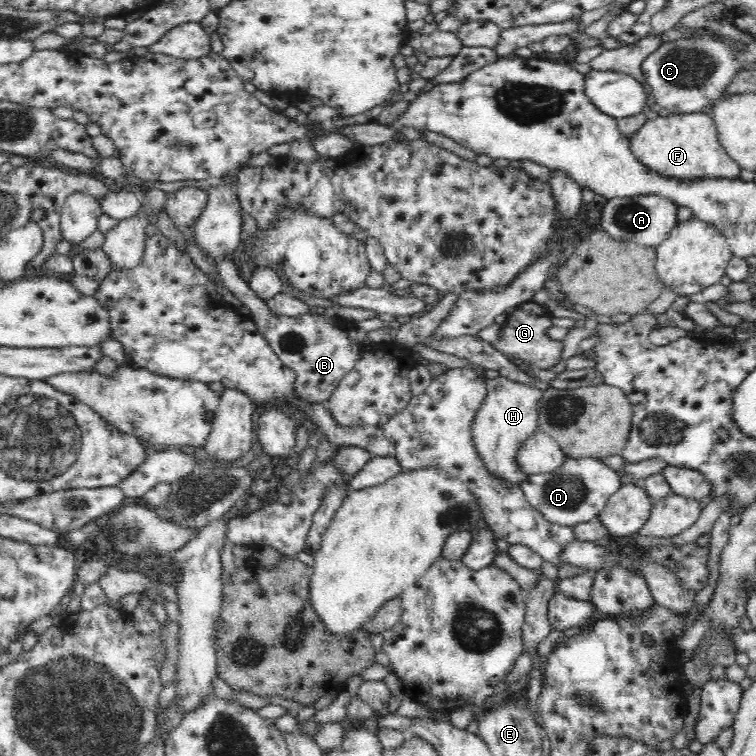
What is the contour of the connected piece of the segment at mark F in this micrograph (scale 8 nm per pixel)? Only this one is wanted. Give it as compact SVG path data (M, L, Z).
M710 113L658 116L631 137L630 149L648 170L677 179L733 179L741 168L720 145Z

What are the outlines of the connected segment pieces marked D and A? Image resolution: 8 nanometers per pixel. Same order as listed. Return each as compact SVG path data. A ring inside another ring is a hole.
M566 458L555 472L528 475L521 484L528 504L539 510L546 520L573 527L590 522L604 510L608 499L622 486L618 472L594 458Z
M628 196L612 198L602 208L602 219L598 228L619 241L630 240L645 247L657 247L668 238L668 233L678 224L678 205L664 196Z

